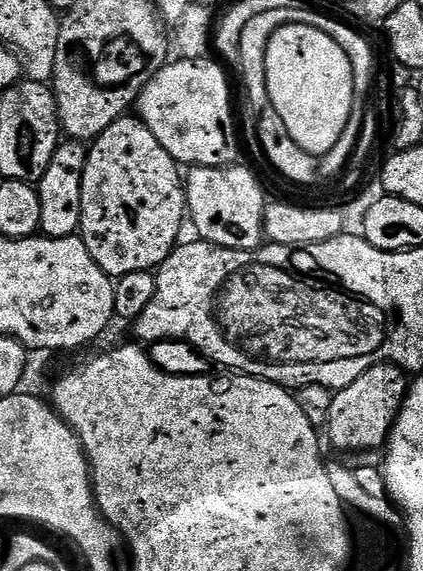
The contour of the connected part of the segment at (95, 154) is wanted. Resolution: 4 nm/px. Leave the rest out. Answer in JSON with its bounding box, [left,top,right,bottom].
[78,118,186,280]

